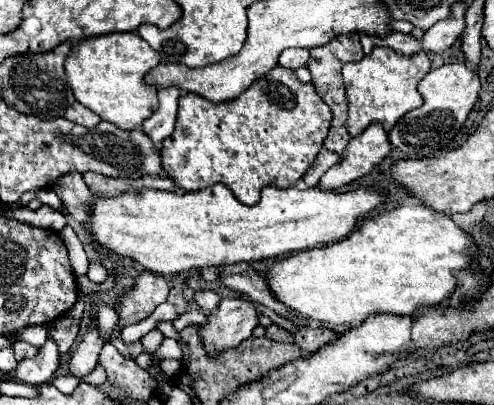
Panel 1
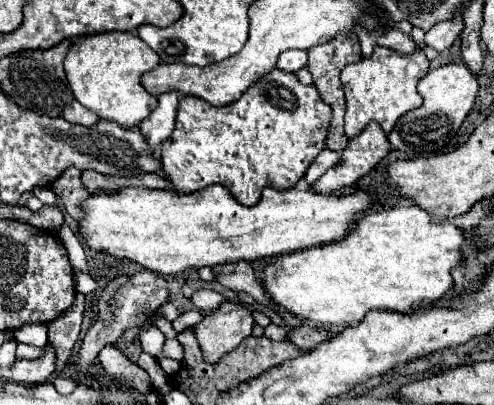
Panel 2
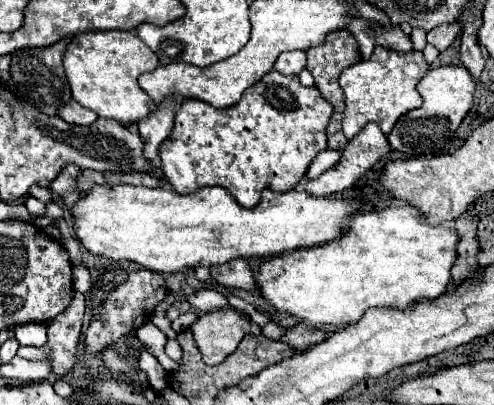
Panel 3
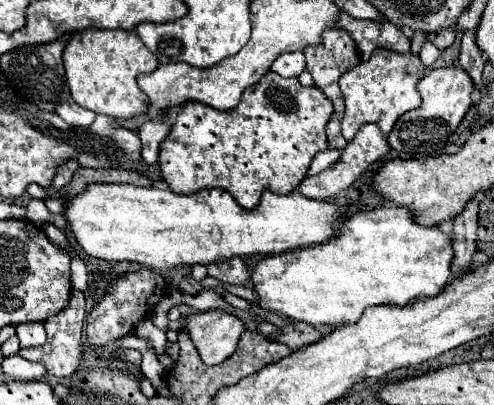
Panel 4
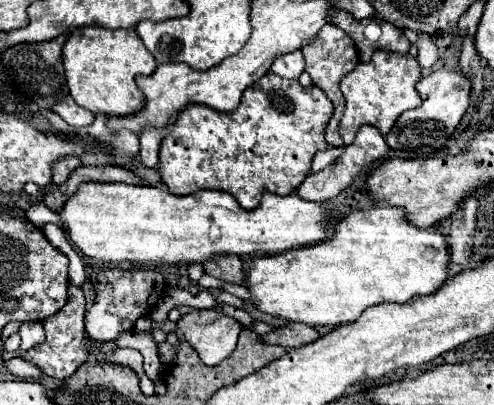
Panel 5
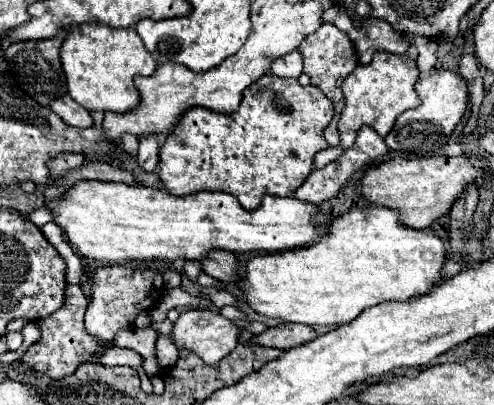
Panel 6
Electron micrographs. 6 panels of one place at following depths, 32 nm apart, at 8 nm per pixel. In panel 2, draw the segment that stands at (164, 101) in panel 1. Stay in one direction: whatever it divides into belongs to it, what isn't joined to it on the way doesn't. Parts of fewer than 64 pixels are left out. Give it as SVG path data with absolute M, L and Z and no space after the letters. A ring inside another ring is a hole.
M166 92L158 98L158 108L144 122L140 122L140 132L148 140L150 154L154 154L156 146L160 146L172 134L176 108L178 108L178 94Z

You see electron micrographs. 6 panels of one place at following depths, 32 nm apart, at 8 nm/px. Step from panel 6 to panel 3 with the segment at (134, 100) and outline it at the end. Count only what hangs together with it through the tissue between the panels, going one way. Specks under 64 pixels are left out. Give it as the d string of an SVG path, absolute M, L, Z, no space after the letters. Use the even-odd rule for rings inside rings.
M126 30L76 34L64 54L64 70L72 98L98 116L112 118L120 124L134 124L154 110L152 98L138 86L138 76L154 70L156 66L156 54L148 50L148 46L134 32Z

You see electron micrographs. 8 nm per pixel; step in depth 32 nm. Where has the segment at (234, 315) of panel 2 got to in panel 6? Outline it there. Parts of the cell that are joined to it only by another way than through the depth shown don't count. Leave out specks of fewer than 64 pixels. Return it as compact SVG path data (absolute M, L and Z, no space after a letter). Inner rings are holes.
M196 308L196 310L188 310L188 312L180 314L180 318L174 322L170 338L172 338L172 342L178 348L194 352L206 364L216 364L216 362L220 362L224 356L228 356L234 350L234 346L238 342L238 332L240 330L236 328L236 324L232 324L230 320L226 320L220 312Z

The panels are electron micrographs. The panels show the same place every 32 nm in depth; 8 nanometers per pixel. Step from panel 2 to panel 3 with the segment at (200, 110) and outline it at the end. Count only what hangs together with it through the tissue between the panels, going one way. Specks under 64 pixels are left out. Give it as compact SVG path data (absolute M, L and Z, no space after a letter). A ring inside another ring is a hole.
M276 70L250 86L242 94L242 100L232 108L218 110L200 100L184 100L176 112L172 134L160 144L164 180L178 194L192 194L204 186L222 186L238 200L240 206L252 208L260 202L264 188L288 192L304 178L314 156L326 150L326 126L330 116L332 104L316 86L306 88L298 82L298 76L280 76Z

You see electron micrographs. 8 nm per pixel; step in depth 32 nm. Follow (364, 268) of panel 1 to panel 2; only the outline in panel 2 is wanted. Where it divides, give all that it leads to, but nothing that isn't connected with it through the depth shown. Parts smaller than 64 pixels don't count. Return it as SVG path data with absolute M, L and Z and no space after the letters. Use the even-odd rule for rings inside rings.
M394 206L382 212L368 212L354 220L350 232L340 242L298 250L292 254L278 256L274 264L264 266L260 278L268 298L286 312L300 316L316 324L358 324L364 314L372 308L410 312L420 304L432 304L446 296L454 284L450 270L462 264L460 244L464 242L462 232L448 224L434 224L430 214L418 206Z

